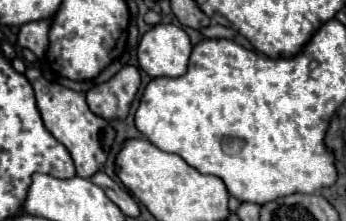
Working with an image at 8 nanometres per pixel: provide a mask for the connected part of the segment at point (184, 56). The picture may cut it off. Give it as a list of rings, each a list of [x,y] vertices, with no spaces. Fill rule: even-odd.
[[[155,25],[139,41],[139,67],[151,77],[179,77],[191,55],[189,35],[177,25]]]

